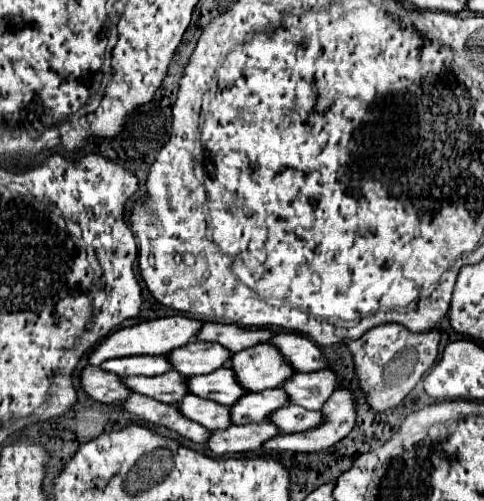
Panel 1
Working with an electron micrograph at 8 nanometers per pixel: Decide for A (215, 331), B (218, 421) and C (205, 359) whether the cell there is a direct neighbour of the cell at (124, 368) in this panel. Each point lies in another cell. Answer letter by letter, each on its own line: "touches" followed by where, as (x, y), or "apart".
A: apart
B: apart
C: touches (170, 361)

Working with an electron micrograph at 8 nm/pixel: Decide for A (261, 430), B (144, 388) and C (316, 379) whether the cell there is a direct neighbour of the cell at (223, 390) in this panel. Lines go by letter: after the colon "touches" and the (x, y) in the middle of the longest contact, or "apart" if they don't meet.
A: apart
B: touches (186, 384)
C: apart

